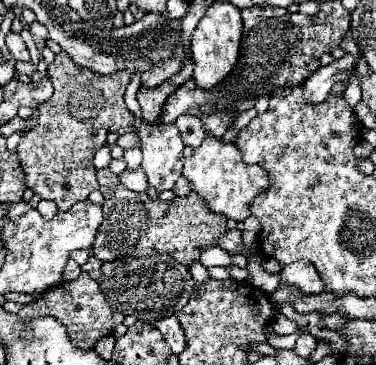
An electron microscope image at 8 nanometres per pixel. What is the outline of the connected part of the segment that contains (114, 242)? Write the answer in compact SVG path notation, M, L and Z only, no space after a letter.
M109 168L99 170L97 178L101 186L99 190L105 196L105 218L93 242L93 256L97 256L103 262L123 258L131 254L133 248L157 248L159 252L171 254L177 262L189 268L193 262L199 262L201 250L217 246L223 233L228 230L225 216L221 216L221 226L215 226L217 222L213 218L213 212L195 192L191 192L185 198L175 198L173 202L163 202L151 200L147 192L127 190Z

